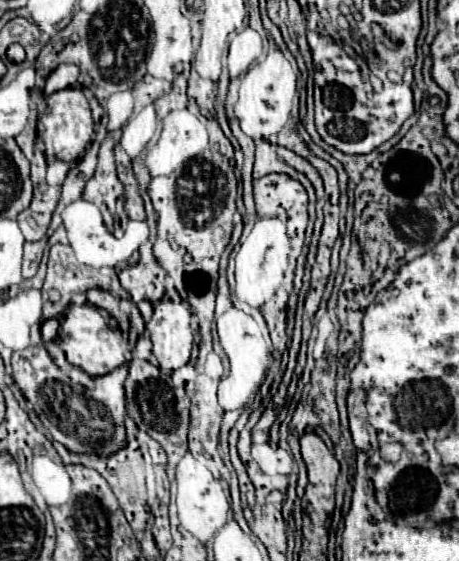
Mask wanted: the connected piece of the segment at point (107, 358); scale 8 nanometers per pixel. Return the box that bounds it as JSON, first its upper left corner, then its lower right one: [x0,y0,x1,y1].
[59,304,125,376]

